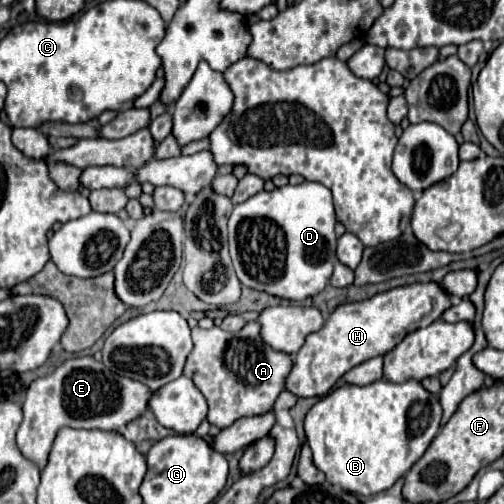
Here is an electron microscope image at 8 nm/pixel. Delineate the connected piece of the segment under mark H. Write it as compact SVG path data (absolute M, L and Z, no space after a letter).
M415 282L415 284L409 284L409 286L397 286L397 288L391 288L387 292L375 294L375 296L371 296L367 300L337 306L335 312L325 320L323 328L307 336L303 348L297 352L297 360L295 360L295 366L293 366L291 374L287 376L285 388L291 390L295 396L303 396L303 398L325 396L333 388L333 384L347 370L351 370L353 366L361 364L363 360L369 360L371 356L383 356L383 354L387 354L409 332L425 328L431 322L435 322L449 306L451 306L451 296L445 292L445 288L439 282Z

